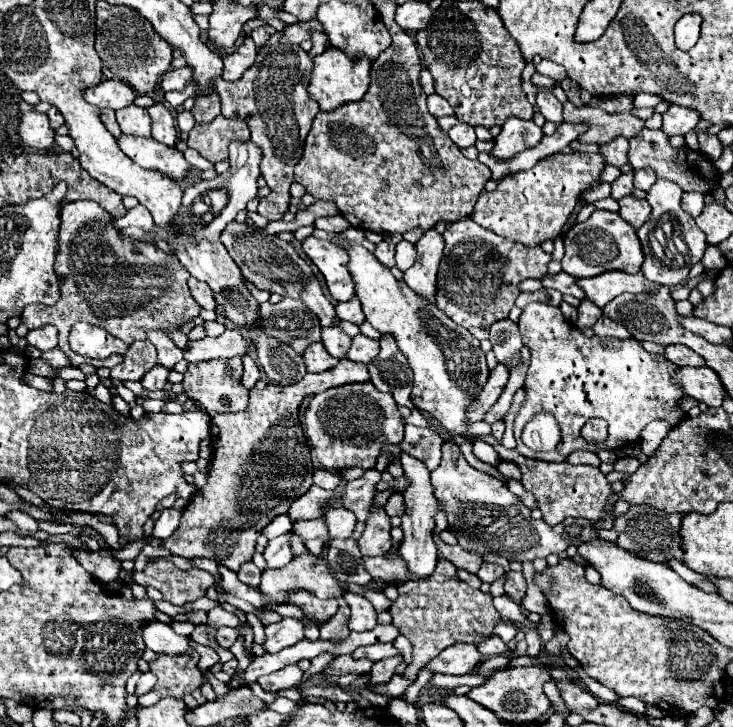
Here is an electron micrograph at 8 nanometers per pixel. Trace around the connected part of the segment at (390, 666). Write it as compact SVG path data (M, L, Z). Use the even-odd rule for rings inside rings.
M395 656L395 658L387 658L387 660L381 660L381 662L375 662L373 668L371 668L371 680L369 680L369 686L375 688L375 684L387 684L387 680L391 680L393 676L393 670L401 664L401 656Z

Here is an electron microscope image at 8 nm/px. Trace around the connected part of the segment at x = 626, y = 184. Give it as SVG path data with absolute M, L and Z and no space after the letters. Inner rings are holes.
M633 172L629 174L621 174L615 182L611 182L611 198L621 200L623 196L631 194L633 190Z

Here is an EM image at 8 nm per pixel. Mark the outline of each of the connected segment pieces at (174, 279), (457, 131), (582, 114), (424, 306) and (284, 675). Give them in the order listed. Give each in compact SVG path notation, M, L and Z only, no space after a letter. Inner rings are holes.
M77 200L69 202L61 210L61 230L59 230L59 254L55 260L55 272L61 280L61 300L57 302L55 308L45 308L43 304L31 304L23 310L21 322L27 324L29 328L41 328L45 324L53 324L59 328L59 348L71 358L71 364L89 363L96 369L100 367L113 368L121 363L120 357L109 357L105 360L86 359L79 354L75 354L69 346L69 332L75 322L93 322L107 332L115 334L117 338L125 342L137 342L137 340L147 340L147 330L161 330L167 332L167 336L173 340L177 348L187 346L187 336L179 332L179 328L185 322L191 322L195 316L199 316L199 306L193 302L189 296L187 280L189 272L183 268L177 256L169 256L163 250L159 250L155 244L145 242L145 240L135 240L135 238L123 238L121 230L113 226L113 216L99 208L99 204L91 200Z
M457 122L449 132L449 138L459 146L459 148L469 148L477 142L475 138L475 132L473 132L473 126L469 124L463 124L463 122Z
M569 102L569 112L563 112L565 122L585 122L589 124L589 130L579 136L579 142L587 144L605 144L611 142L615 136L631 138L639 134L645 126L645 122L631 112L619 112L619 114L607 114L601 108L591 106L573 106Z
M317 230L313 235L318 239L335 242L349 252L349 272L353 276L357 298L363 304L367 322L381 334L391 334L397 340L399 350L407 356L407 362L415 372L411 392L415 408L429 412L449 432L465 436L467 426L463 424L463 418L467 408L473 404L475 396L481 392L489 378L479 340L475 340L465 328L459 328L455 322L451 322L435 304L415 296L415 292L411 292L405 282L395 280L395 276L363 246L337 242L337 234L323 230Z
M293 664L293 666L281 668L279 672L273 672L273 674L267 674L263 678L259 678L259 684L267 692L279 692L279 690L297 686L299 680L301 680L301 676L303 676L303 672L299 670L297 664Z

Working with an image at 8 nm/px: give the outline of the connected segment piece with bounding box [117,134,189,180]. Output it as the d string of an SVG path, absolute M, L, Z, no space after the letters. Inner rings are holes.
M121 134L117 138L119 148L125 156L129 156L141 168L155 168L173 180L181 180L189 174L189 164L177 148L169 148L153 138L143 136L127 136Z

